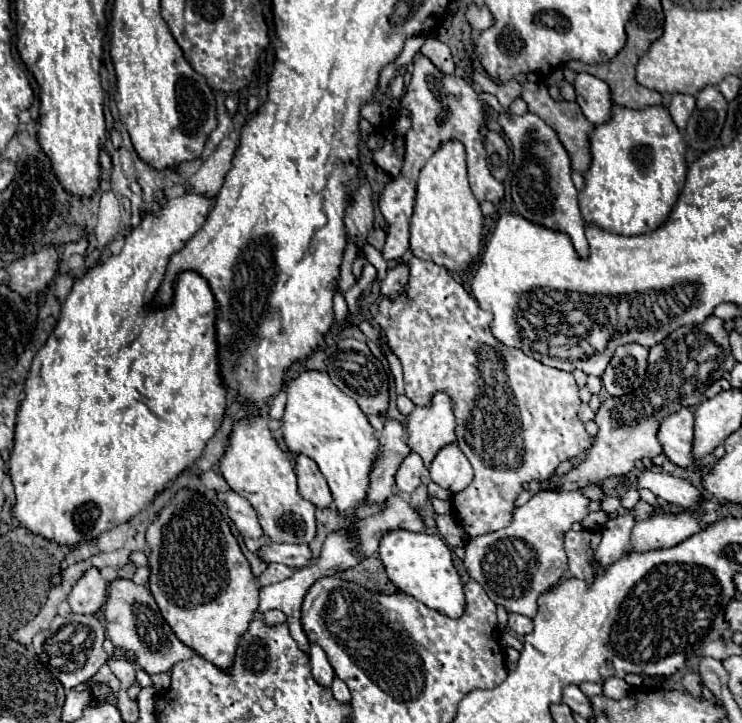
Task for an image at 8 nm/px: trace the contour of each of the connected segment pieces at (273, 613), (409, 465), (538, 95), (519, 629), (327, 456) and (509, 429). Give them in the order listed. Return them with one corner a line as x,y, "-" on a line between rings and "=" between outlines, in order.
270,610
270,612
262,614
262,620
266,626
278,626
278,624
286,622
286,616
280,610
=
408,454
406,458
404,458
404,462
400,464
400,468
398,468
398,472
396,472
396,488
400,490
400,492
414,492
416,490
416,486
420,484
420,476
422,476
422,472
424,472
426,468
424,468
424,464
420,462
420,456
418,454
=
526,82
522,84
522,98
526,100
528,104
528,110
536,116
540,116
560,138
562,146
566,148
566,152
570,154
570,160
572,160
572,170
576,172
586,172
588,166
590,166
590,154
588,154
588,134
592,132
592,124
584,118
580,106
576,102
556,102
550,98
548,90
546,90
546,84
542,82
=
508,614
508,628
518,636
530,634
532,632
532,618
522,616
522,614
=
304,370
286,384
286,410
282,416
282,436
290,452
306,454
324,474
334,504
344,518
352,518
354,506
364,504
368,488
368,472
378,452
374,428
368,424
364,412
348,398
326,372
=
420,258
410,260
408,284
396,298
382,296
374,316
374,326
384,332
390,350
398,356
404,368
406,396
416,406
430,406
434,394
444,392
452,402
456,418
456,444
474,468
474,480
468,488
454,494
452,504
454,516
470,538
508,526
512,520
514,500
522,492
524,484
550,478
564,460
580,456
592,446
592,438
576,416
580,398
574,376
570,372
544,366
542,362
528,358
518,348
504,346
492,336
490,320
492,314
480,310
476,300
444,266

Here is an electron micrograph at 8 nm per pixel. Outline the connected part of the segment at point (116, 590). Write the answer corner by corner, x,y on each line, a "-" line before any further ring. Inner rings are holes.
126,578
112,580
110,594
104,604
104,616
106,616
106,634
110,624
110,640
114,642
114,646
120,646
124,652
126,650
136,652
136,664
142,666
142,670
148,674
168,672
176,662
194,656
194,650
188,650
188,646
184,646
174,636
174,632
162,618
152,592
146,586
134,584
132,580

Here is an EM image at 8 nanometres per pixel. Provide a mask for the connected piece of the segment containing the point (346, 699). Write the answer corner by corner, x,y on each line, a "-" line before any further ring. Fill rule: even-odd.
334,680
334,684
330,686
332,696
340,702
340,704
350,704
350,690
342,680

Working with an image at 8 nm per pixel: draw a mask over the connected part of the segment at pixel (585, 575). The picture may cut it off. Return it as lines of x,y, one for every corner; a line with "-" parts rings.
568,530
564,536
564,550
568,556
568,568
564,572
564,576
558,580
558,584
554,584
552,588
560,586
562,582
570,580
570,578
578,578
584,580
586,584
592,584
594,578
604,570
596,560
596,548
600,544
602,532
600,530

